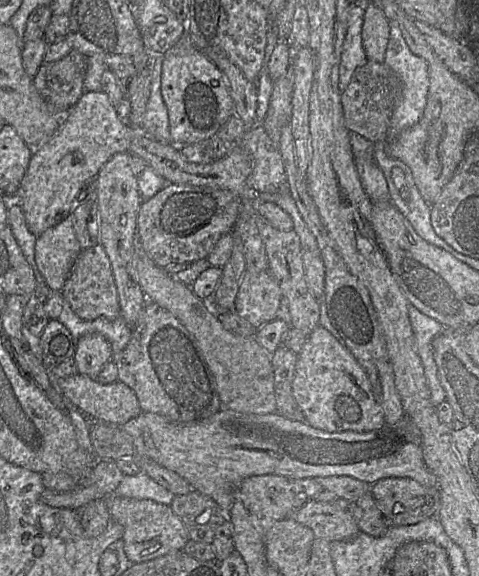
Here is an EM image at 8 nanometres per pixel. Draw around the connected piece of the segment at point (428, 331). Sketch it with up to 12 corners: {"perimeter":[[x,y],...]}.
{"perimeter":[[410,303],[415,348],[430,390],[431,403],[446,401],[432,341],[443,331],[438,321]]}

